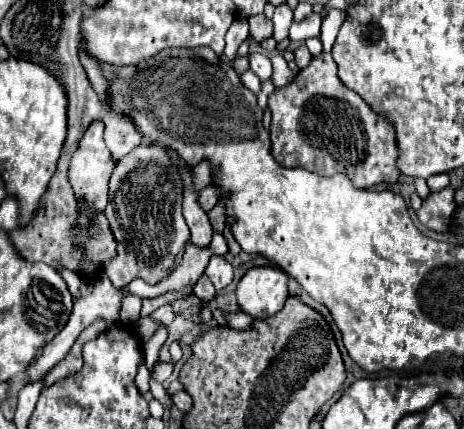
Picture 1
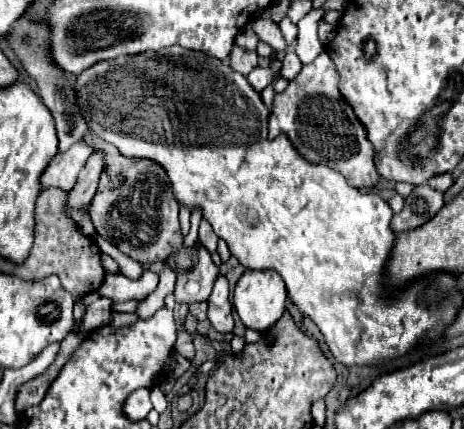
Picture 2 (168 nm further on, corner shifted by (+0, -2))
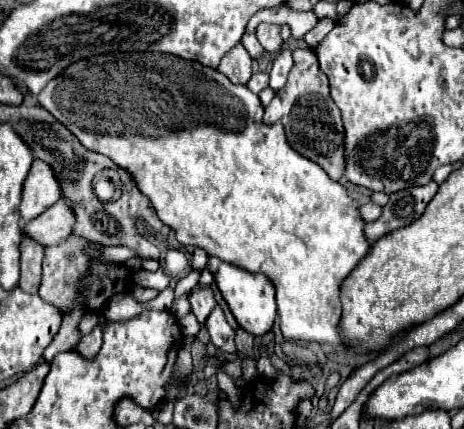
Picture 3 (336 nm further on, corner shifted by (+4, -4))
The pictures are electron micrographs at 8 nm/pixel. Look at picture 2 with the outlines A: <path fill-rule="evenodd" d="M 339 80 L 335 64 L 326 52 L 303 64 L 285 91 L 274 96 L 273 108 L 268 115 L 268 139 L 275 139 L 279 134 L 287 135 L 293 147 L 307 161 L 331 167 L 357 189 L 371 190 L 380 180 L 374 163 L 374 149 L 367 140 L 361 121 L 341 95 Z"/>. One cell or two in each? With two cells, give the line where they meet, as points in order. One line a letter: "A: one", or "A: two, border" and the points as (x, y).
A: one

